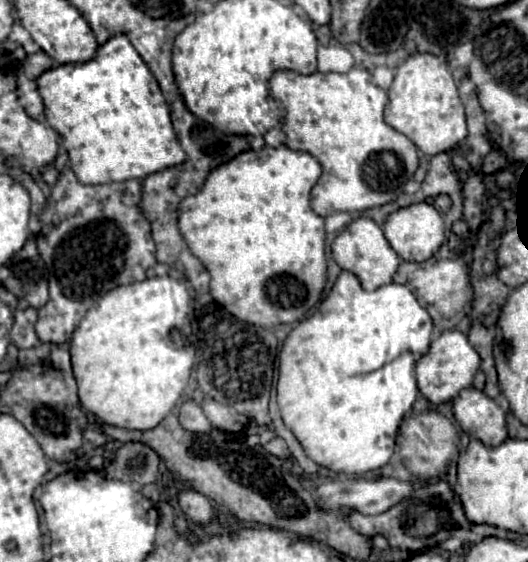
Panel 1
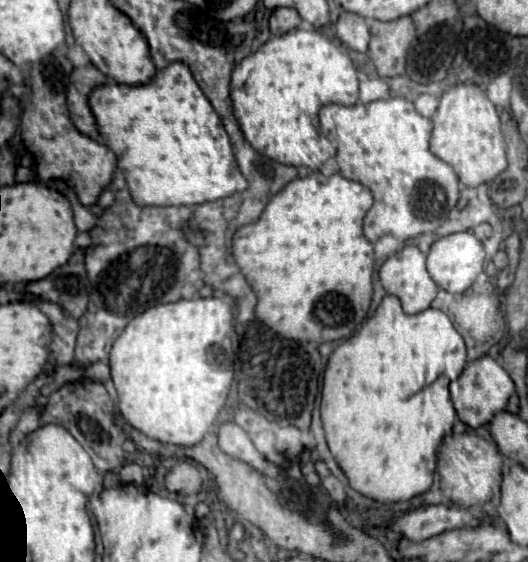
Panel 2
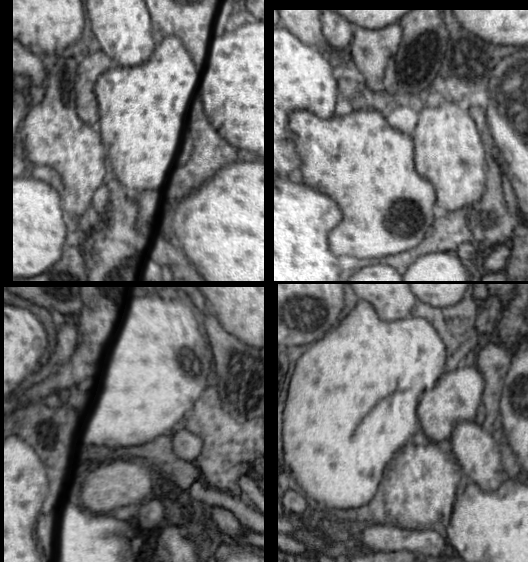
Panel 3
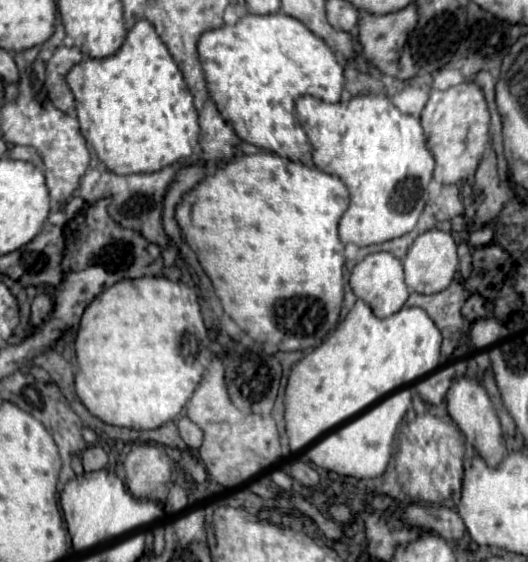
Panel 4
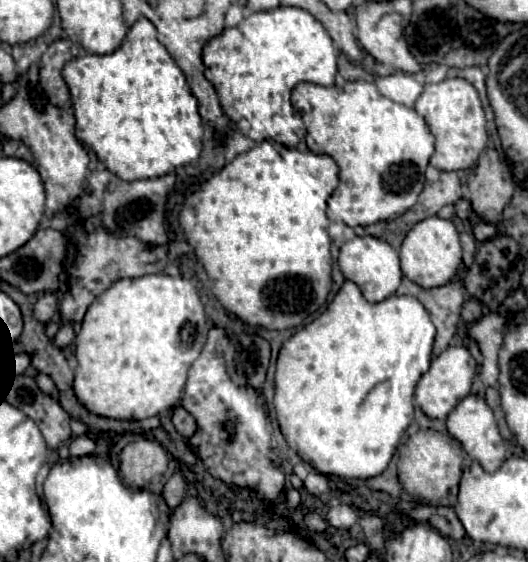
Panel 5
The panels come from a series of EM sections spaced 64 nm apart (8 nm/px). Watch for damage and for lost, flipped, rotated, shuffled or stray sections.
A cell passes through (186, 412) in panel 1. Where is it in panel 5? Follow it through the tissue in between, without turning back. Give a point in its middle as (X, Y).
(184, 423)

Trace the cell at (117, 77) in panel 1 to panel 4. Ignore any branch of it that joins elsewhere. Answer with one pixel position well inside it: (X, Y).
(137, 113)

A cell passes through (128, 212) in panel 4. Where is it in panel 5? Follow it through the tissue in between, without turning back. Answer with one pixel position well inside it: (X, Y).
(137, 208)

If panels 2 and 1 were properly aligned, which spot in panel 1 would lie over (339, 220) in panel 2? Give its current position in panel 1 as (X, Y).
(283, 191)

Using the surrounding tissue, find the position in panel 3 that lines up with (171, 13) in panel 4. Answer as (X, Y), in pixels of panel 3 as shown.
(200, 29)

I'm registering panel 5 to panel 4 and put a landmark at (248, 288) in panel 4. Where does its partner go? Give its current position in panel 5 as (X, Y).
(245, 275)

